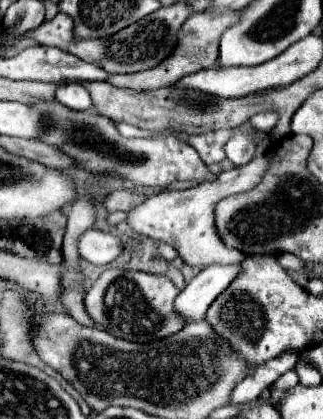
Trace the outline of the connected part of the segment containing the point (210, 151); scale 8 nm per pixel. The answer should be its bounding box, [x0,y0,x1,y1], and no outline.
[187,130,233,164]

